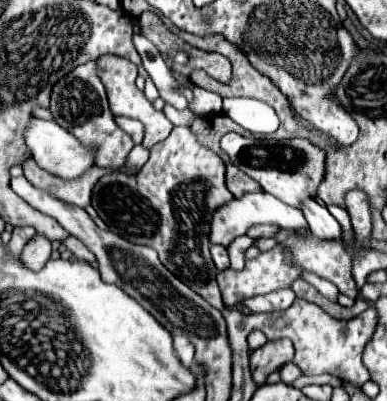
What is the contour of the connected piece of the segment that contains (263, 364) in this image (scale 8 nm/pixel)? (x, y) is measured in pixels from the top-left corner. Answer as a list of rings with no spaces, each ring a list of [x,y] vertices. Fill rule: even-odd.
[[[278,339],[268,341],[264,347],[250,353],[250,371],[256,385],[266,383],[268,375],[274,371],[280,371],[282,365],[290,363],[294,359],[294,345],[290,339]]]

